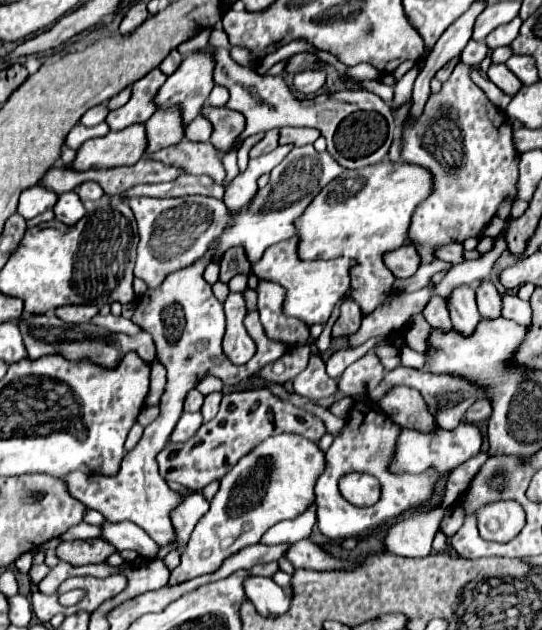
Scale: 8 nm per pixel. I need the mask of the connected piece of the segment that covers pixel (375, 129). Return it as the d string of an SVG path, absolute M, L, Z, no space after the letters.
M215 48L215 62L217 64L215 64L213 80L217 86L227 88L231 94L227 108L237 110L247 118L247 126L239 136L239 142L243 142L249 136L283 126L315 128L327 140L327 152L343 168L357 170L381 162L395 140L397 126L391 106L387 106L379 96L375 96L369 90L343 90L335 94L317 94L315 98L299 100L293 96L283 76L257 74L251 66L237 64L231 58L229 50Z

